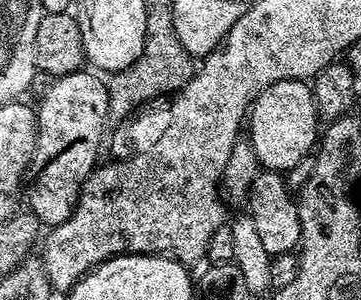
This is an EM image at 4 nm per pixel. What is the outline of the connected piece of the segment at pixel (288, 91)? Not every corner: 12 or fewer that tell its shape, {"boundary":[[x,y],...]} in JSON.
{"boundary":[[310,84],[254,99],[247,138],[262,168],[288,173],[314,150]]}

